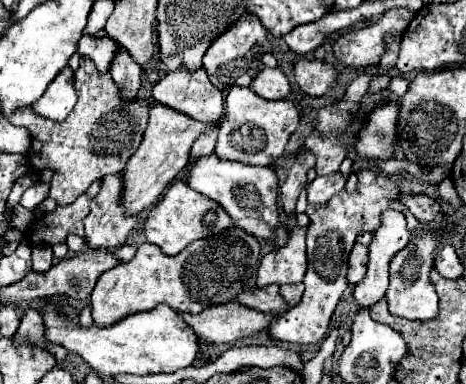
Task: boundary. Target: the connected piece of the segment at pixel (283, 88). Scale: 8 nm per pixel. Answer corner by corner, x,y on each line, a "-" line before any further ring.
265,67
265,69
261,69
255,75
251,87
253,87
253,91
257,95
261,95
263,99
271,99
271,101
285,99
289,95
289,81
287,81
285,73
279,67
275,67
275,69

